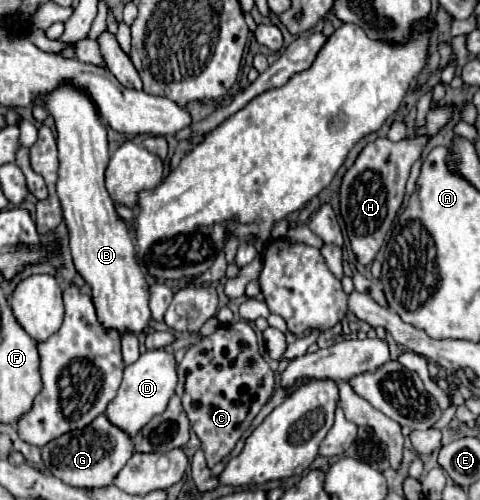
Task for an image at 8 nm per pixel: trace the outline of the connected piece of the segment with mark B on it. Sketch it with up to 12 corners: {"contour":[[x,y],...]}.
{"contour":[[83,88],[39,100],[57,194],[99,322],[139,334],[149,284],[105,188],[107,128]]}

